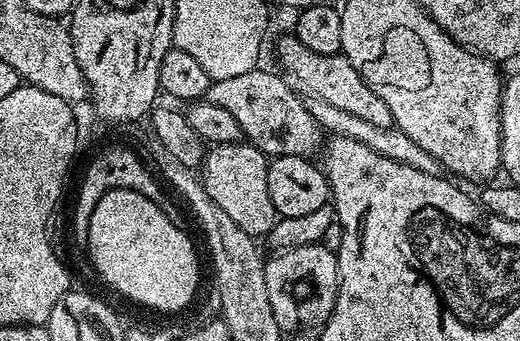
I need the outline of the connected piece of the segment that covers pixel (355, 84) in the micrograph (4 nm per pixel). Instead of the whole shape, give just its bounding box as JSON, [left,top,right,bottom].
[275,33,395,127]

